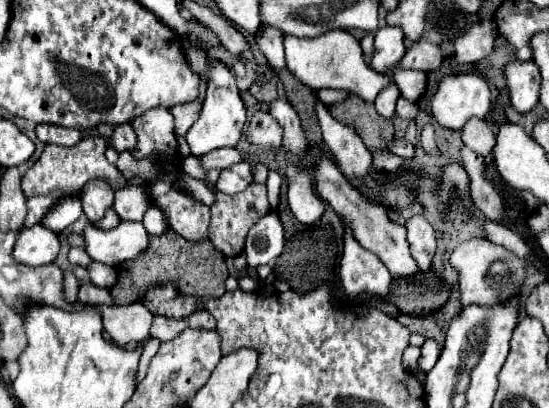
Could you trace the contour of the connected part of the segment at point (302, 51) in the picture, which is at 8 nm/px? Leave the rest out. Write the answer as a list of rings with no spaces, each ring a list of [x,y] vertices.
[[[332,30],[318,38],[284,36],[284,48],[286,48],[288,70],[310,90],[340,88],[358,94],[366,102],[374,102],[378,92],[390,84],[390,78],[384,78],[364,62],[362,46],[350,32]]]

